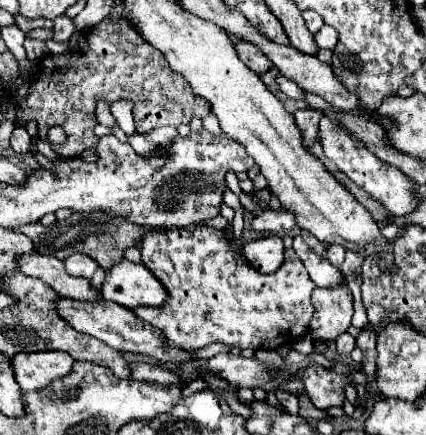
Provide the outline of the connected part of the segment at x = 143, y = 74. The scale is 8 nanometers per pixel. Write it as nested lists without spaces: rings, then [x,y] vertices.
[[[110,17],[86,33],[84,51],[46,55],[40,61],[26,99],[16,101],[16,125],[26,125],[34,119],[42,141],[46,141],[50,127],[60,125],[68,139],[64,145],[52,145],[52,151],[62,157],[76,157],[98,143],[98,135],[94,133],[94,127],[98,125],[96,103],[114,103],[118,99],[134,103],[132,115],[136,133],[140,135],[164,125],[190,125],[192,117],[204,119],[212,111],[210,103],[194,95],[190,85],[168,67],[162,53],[148,45],[134,27],[130,27],[122,17],[118,17],[118,21]]]

